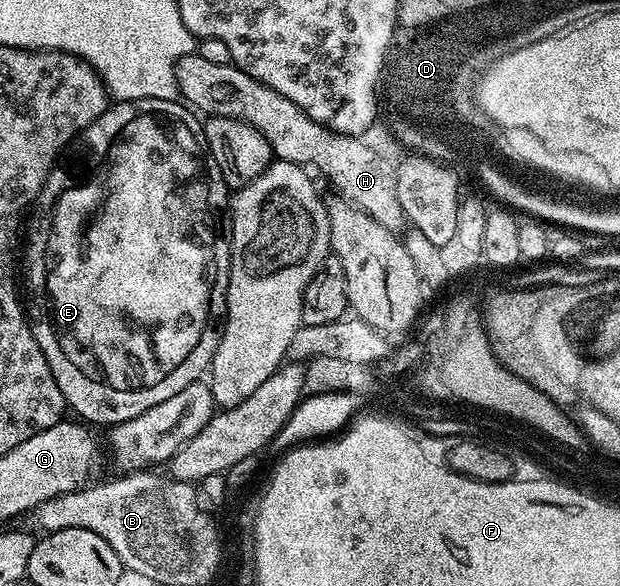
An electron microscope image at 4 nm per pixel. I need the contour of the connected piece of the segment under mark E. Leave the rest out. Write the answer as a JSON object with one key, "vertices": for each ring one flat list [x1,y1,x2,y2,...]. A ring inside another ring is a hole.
{"vertices":[[134,100,133,102,116,102,111,108,99,114,99,116,92,121,84,133,79,135,78,141,75,143,76,151,72,154,72,174,67,174,60,164,52,167,52,172,44,182,44,188,40,192,38,199,38,207,40,206,40,215,37,216,36,222,27,223,26,234,28,230,28,259,23,259,22,266,22,282,28,285,28,298,26,294,26,317,28,325,32,328,32,335,34,340,38,340,38,348,42,348,42,356,46,356,46,364,50,364,50,372,53,374,55,370,92,370,92,378,108,378,108,384,120,384,122,378,128,378,130,386,136,388,136,392,144,392,144,388,150,386,159,387,160,381,163,377,169,377,171,373,183,365,183,361,190,356,191,350,199,345,199,341,208,339,210,337,219,337,222,329,221,316,226,310,226,299,228,296,228,264,218,264,218,260,229,260,230,258,230,242,224,234,220,231,220,213,225,213,226,207,230,202,230,190,228,194,228,186,224,183,224,174,219,170,217,159,212,157,212,152,208,148,208,141,204,135,204,122,187,105,181,101,173,100,167,102,166,100]]}

